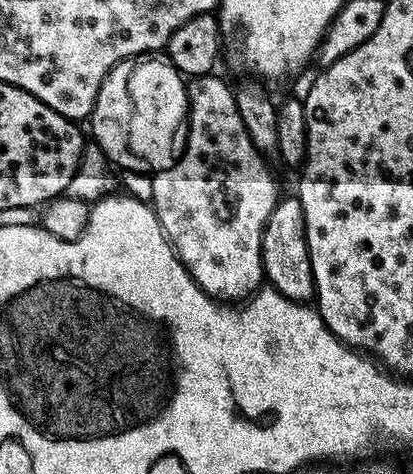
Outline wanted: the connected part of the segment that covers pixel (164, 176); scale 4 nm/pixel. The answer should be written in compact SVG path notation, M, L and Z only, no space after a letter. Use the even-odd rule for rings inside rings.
M218 74L191 79L188 84L188 131L184 136L184 147L171 168L151 179L154 181L150 184L149 199L164 234L170 239L175 254L190 277L219 302L241 302L253 296L264 284L264 226L270 211L280 199L278 184L266 160L267 157L258 151L248 136L244 118L240 118L240 110L236 106L234 88L226 85Z

